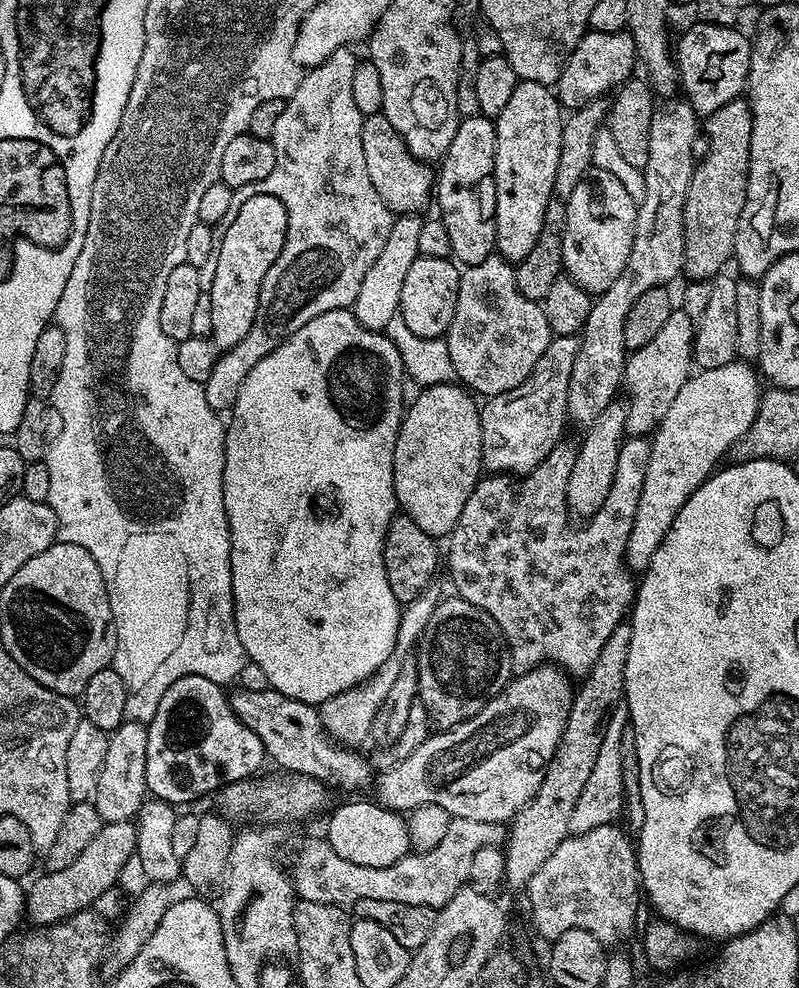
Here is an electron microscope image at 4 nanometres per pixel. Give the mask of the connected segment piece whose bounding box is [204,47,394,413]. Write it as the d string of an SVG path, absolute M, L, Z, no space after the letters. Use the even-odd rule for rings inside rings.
M351 47L334 50L334 54L330 54L330 58L326 58L326 62L322 62L317 68L307 69L301 75L298 90L294 90L294 94L288 97L285 109L278 122L275 123L271 138L276 155L274 170L270 170L270 174L262 182L242 186L232 193L232 203L236 206L258 194L270 194L274 198L278 198L282 202L282 206L286 206L288 225L286 226L286 242L282 246L282 254L278 254L274 266L270 266L270 270L262 282L254 326L250 326L250 331L246 333L246 338L242 338L242 342L238 342L233 348L225 348L221 351L210 378L204 384L206 402L215 412L223 413L225 410L231 409L233 402L238 398L238 390L242 390L242 382L246 382L246 374L250 374L250 370L254 370L256 363L262 358L266 358L266 354L274 351L286 337L302 330L302 326L306 326L306 322L310 322L310 318L318 318L318 314L326 314L326 310L351 309L358 298L358 290L362 290L362 278L366 278L366 270L370 270L370 266L374 266L378 254L382 254L382 250L386 246L386 238L390 238L390 226L394 219L394 213L386 206L386 202L382 202L382 198L378 198L378 190L374 190L374 182L370 182L370 174L366 174L366 154L362 150L362 126L365 116L360 113L358 106L354 106L354 97L352 97L354 70L358 63L358 56L355 56L352 51Z

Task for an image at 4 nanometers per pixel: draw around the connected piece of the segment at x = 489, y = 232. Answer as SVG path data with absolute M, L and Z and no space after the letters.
M465 116L454 134L454 142L439 161L438 175L434 180L434 204L440 207L438 219L450 233L451 259L457 265L467 266L485 260L496 252L496 179L494 154L496 153L496 125L487 116Z

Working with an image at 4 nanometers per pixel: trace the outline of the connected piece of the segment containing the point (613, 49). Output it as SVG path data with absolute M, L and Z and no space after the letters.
M589 30L584 33L583 38L578 42L578 46L574 46L574 50L568 56L562 74L556 79L554 91L565 109L575 110L581 108L583 104L590 103L591 100L607 97L609 93L619 88L625 80L633 75L632 67L635 69L637 64L636 47L627 31L594 32Z

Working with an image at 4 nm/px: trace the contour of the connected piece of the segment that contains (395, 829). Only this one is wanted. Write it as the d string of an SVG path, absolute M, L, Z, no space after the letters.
M356 800L353 804L342 805L328 820L326 839L334 854L346 858L346 862L379 868L394 866L394 862L398 862L410 852L407 819L391 808L369 800Z

